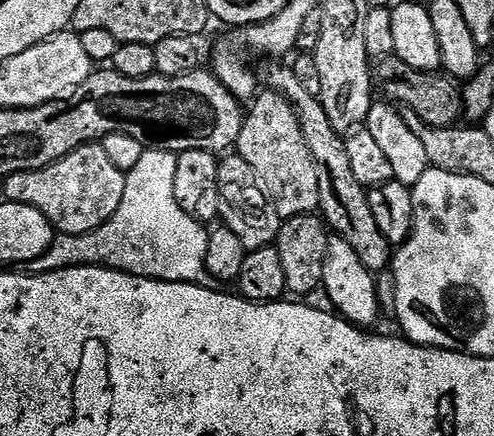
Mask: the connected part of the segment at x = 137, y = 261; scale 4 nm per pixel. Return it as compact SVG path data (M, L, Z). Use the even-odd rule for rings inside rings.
M145 149L144 158L127 171L126 192L118 212L102 228L89 234L60 234L53 237L50 257L31 263L34 274L48 274L67 266L106 266L139 278L156 278L159 282L209 281L206 254L209 231L196 222L178 204L174 196L176 154L171 150Z

